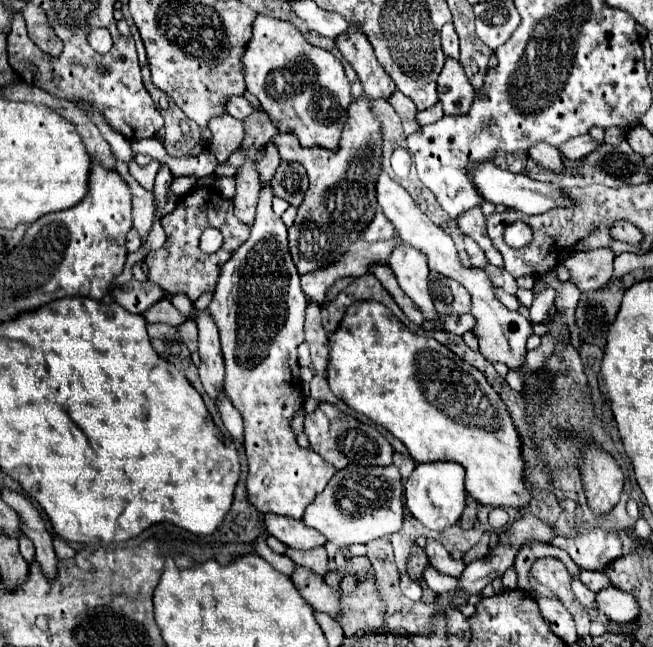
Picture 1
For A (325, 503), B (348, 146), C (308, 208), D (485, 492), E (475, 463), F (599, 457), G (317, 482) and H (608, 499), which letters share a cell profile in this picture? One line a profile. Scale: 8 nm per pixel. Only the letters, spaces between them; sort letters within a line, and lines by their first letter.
A
B C
D E
F H
G

